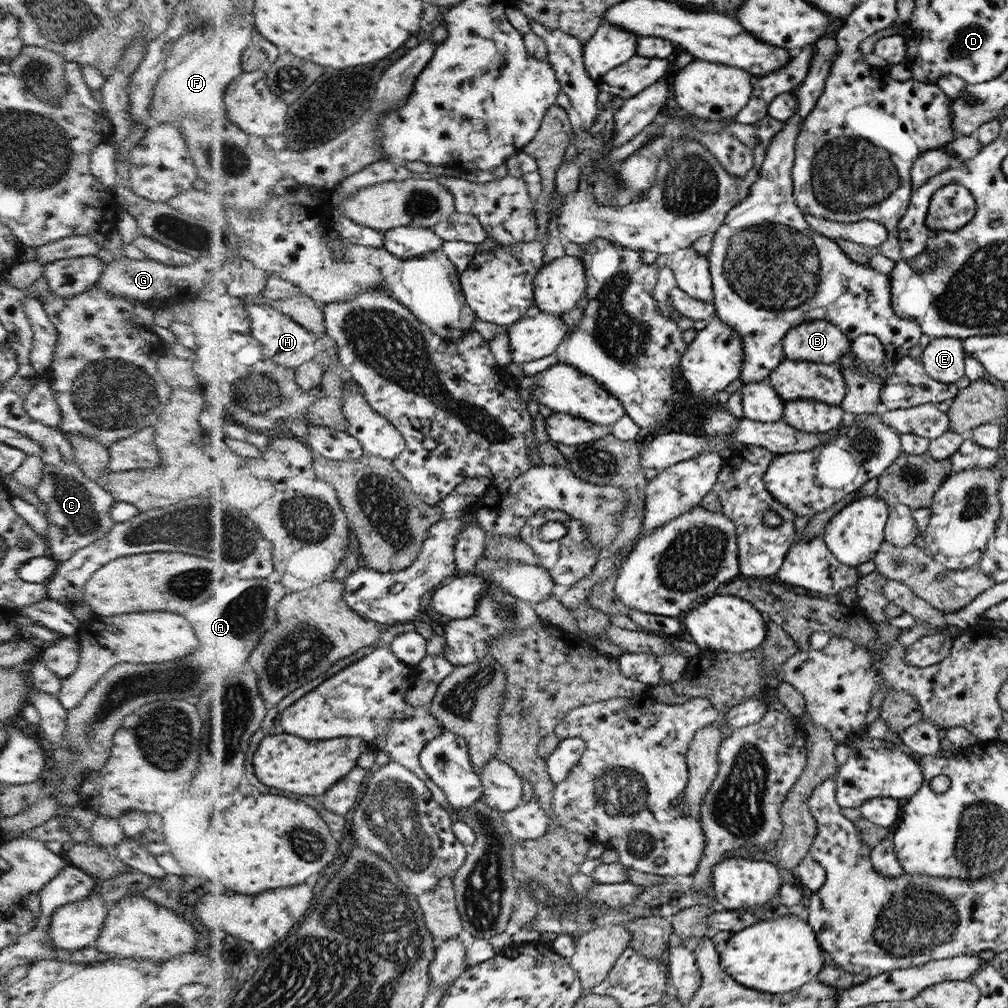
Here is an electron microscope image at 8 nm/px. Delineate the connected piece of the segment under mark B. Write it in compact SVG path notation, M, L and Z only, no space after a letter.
M827 320L806 321L795 326L787 332L782 343L785 359L826 363L832 366L838 366L844 354L851 350L851 340L840 330L839 326Z

